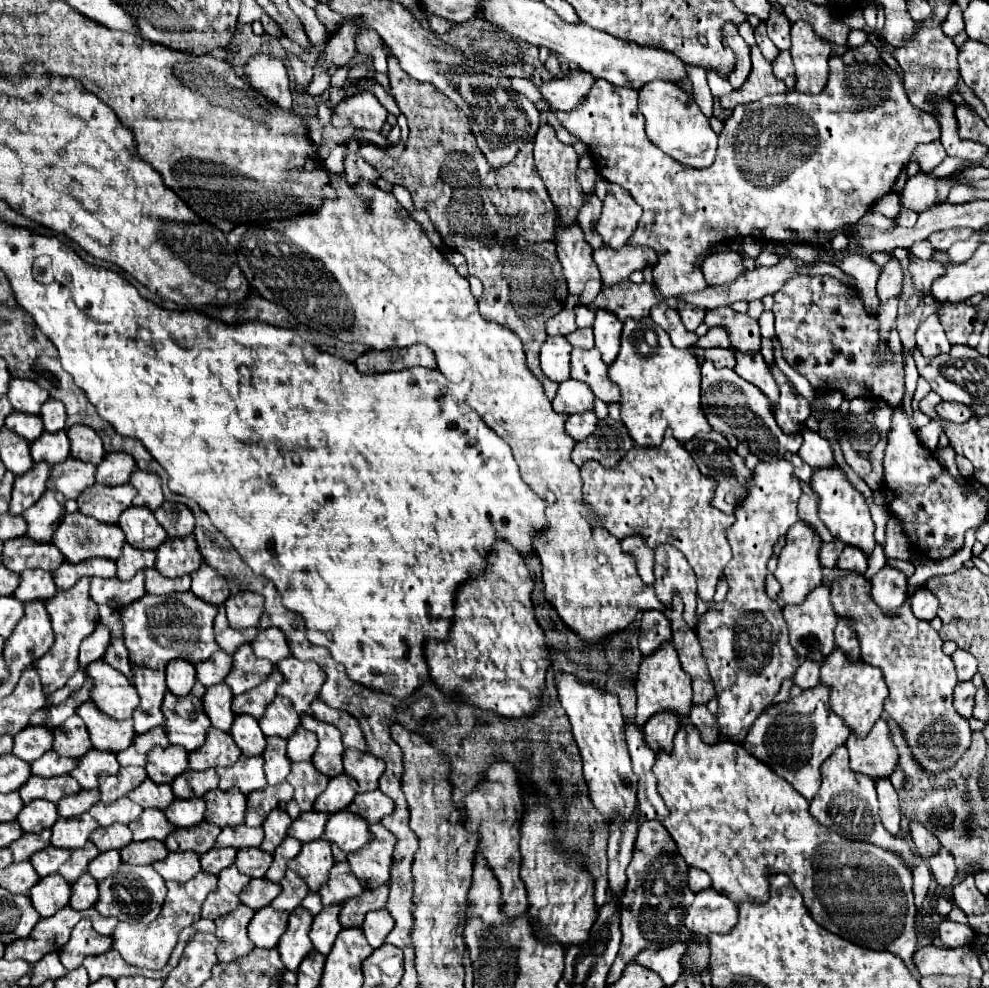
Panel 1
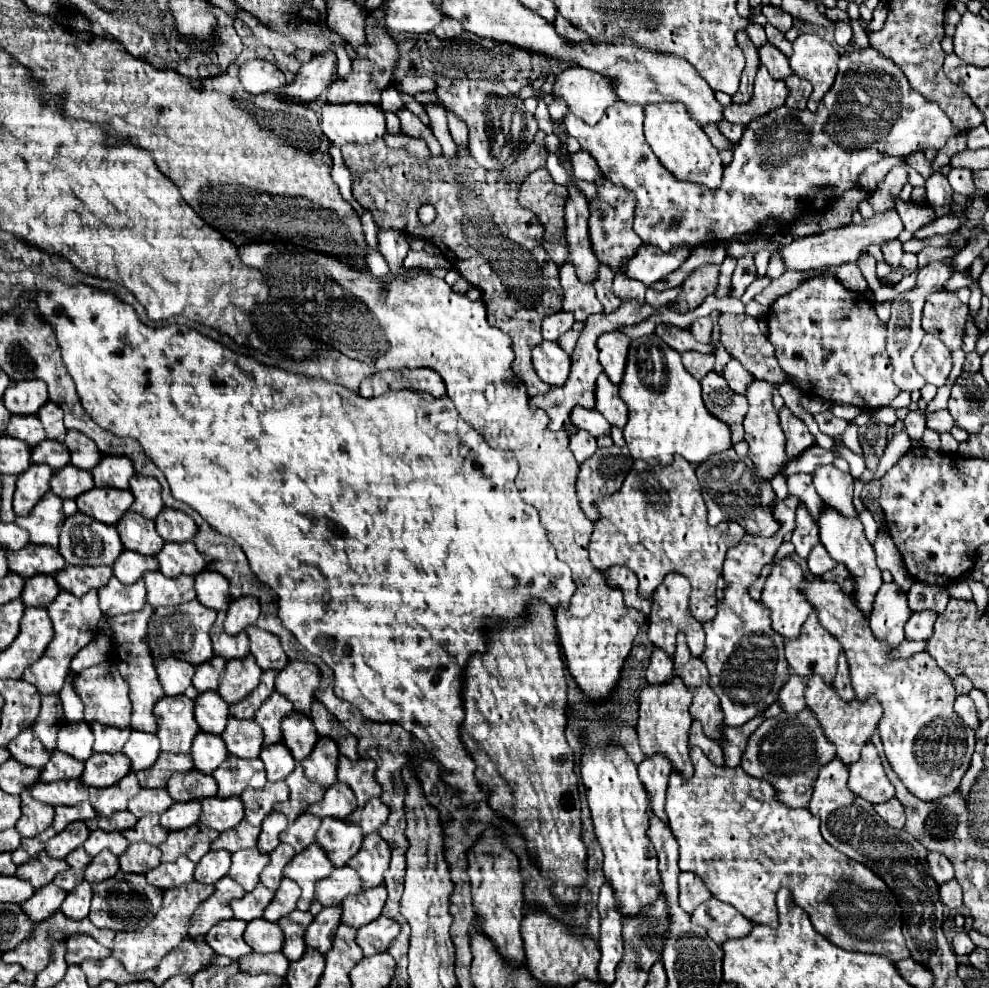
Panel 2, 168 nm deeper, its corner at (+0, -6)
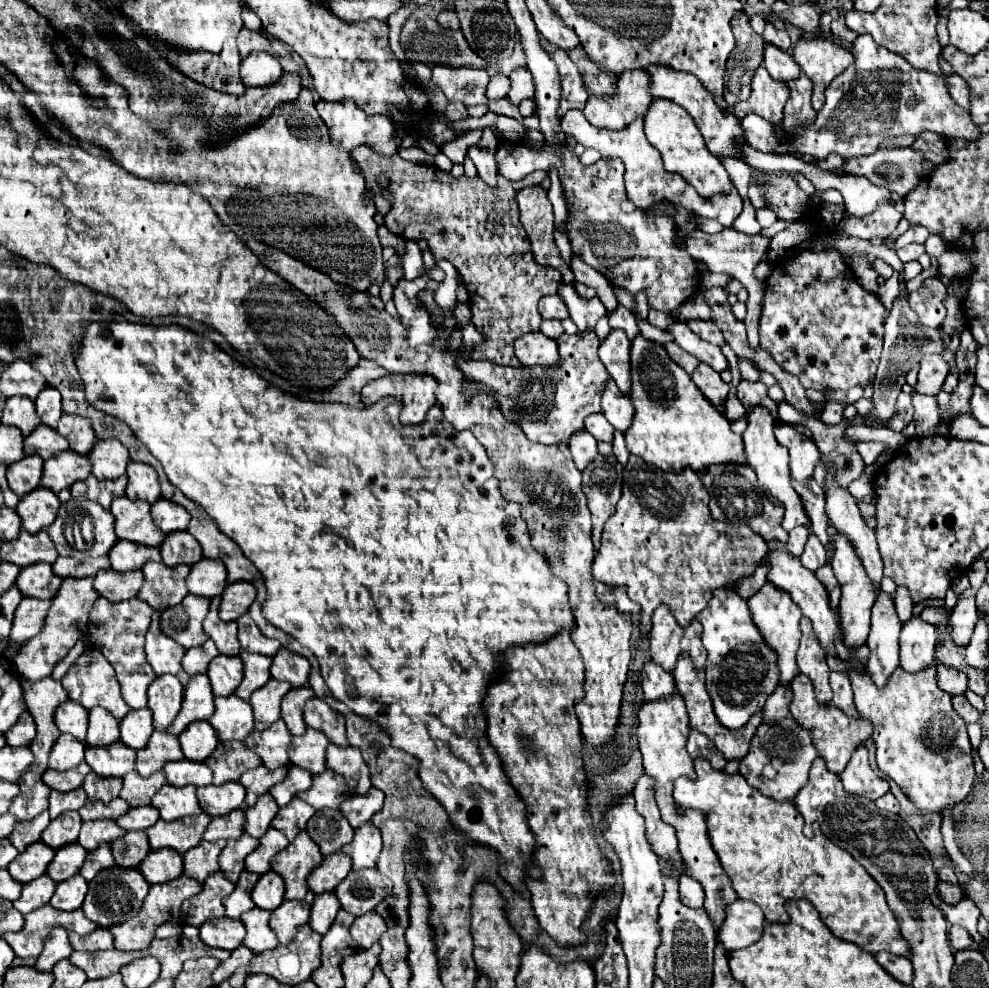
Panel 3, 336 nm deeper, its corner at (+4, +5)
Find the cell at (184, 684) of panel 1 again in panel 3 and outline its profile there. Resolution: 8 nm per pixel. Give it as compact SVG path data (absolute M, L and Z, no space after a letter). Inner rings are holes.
M153 612L151 626L147 632L147 642L145 642L145 654L155 674L157 676L177 674L181 670L183 652L185 650L179 644L175 644L175 640L163 636L163 630L159 628L159 612Z

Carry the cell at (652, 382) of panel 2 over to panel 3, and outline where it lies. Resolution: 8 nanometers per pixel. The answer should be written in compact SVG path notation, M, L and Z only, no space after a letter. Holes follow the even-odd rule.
M637 336L631 346L631 402L635 404L635 418L631 428L625 432L627 440L627 450L645 462L657 466L659 470L665 472L681 472L685 468L691 468L697 474L705 474L709 466L719 466L719 464L747 464L743 456L743 440L739 434L731 432L731 424L725 416L721 416L713 404L709 404L707 398L695 388L691 382L689 374L679 368L665 348L661 344L649 342L643 336Z

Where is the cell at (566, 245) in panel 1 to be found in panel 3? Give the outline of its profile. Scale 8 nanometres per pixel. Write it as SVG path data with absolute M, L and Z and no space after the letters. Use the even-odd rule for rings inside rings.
M561 284L559 286L559 296L565 300L571 320L577 324L579 334L593 330L597 320L607 316L607 310L603 308L603 304L599 300L585 300L581 298L575 288L571 284Z

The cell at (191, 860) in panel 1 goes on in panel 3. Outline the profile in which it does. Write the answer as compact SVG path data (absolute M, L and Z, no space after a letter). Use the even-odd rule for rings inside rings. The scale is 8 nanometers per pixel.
M161 848L145 856L139 864L139 872L149 884L165 884L167 880L175 880L183 874L183 858L171 848Z

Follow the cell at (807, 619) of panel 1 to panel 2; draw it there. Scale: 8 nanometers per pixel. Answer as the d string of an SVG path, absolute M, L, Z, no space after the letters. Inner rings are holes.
M811 611L803 623L799 637L785 639L787 663L799 677L811 677L817 673L827 683L833 683L839 651L839 641L821 627L815 611Z

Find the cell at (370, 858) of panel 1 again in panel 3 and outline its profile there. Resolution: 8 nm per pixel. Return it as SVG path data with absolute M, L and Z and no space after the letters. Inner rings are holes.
M367 822L355 830L351 844L343 846L343 852L351 856L353 868L375 868L381 846L381 832Z

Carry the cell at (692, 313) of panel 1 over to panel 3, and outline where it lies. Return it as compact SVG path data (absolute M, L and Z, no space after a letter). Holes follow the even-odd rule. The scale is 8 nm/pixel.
M689 320L687 326L699 336L703 338L705 342L709 344L715 344L715 346L723 346L725 340L723 340L723 334L719 332L719 328L715 324L711 324L711 320Z

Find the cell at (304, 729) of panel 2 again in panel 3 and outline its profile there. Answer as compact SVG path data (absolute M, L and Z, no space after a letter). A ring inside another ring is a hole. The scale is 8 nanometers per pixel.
M309 686L291 688L283 696L283 700L281 700L281 718L285 720L285 724L287 724L287 728L293 736L301 736L307 730L307 724L303 720L303 706L313 696L315 694Z

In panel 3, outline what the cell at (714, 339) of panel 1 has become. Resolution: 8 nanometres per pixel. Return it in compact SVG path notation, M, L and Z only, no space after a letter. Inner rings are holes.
M675 342L665 344L665 348L667 348L667 354L671 356L671 360L675 360L675 364L679 364L687 374L691 374L699 366L699 360L695 356L691 356L691 354L683 352Z

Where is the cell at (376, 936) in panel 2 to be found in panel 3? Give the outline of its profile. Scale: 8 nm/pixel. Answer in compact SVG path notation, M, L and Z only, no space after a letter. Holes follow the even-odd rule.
M369 912L367 916L359 916L351 924L351 936L361 948L371 948L371 944L379 942L379 938L385 930L387 930L385 920L377 912Z

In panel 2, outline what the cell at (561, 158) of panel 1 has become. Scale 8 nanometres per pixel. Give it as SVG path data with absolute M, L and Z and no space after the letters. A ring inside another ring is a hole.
M539 167L537 171L533 171L521 185L521 193L519 193L519 203L533 209L537 213L537 217L541 219L543 227L545 227L545 241L543 247L549 253L551 261L557 265L563 265L569 257L567 251L567 239L565 239L565 203L567 203L567 187L553 183L547 167Z

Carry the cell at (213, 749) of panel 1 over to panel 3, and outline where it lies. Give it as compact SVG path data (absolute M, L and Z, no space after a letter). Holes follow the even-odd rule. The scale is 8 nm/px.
M191 722L179 736L181 750L187 760L203 762L217 746L215 730L209 722Z

